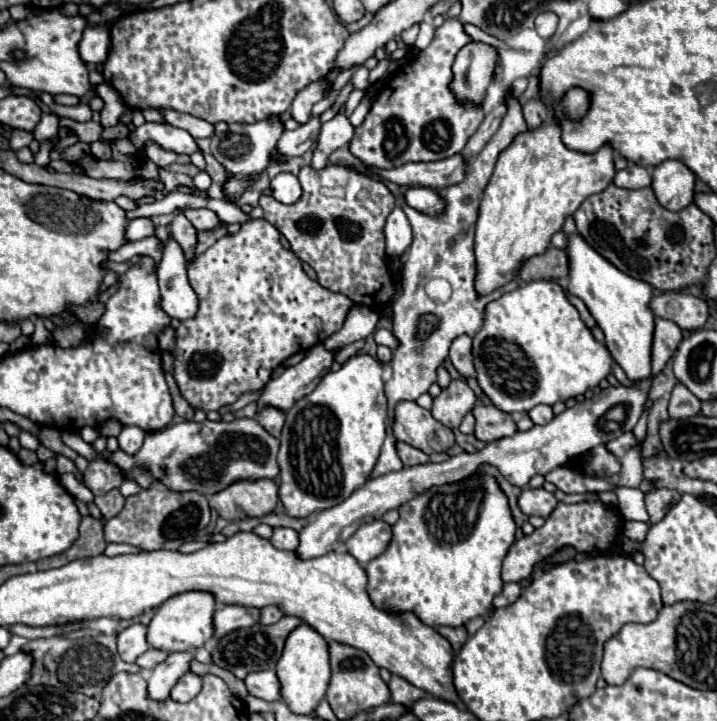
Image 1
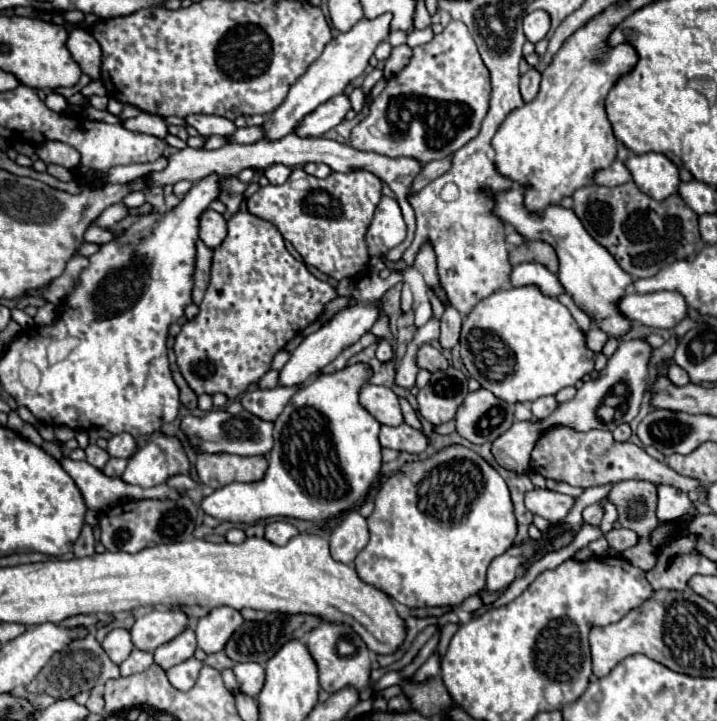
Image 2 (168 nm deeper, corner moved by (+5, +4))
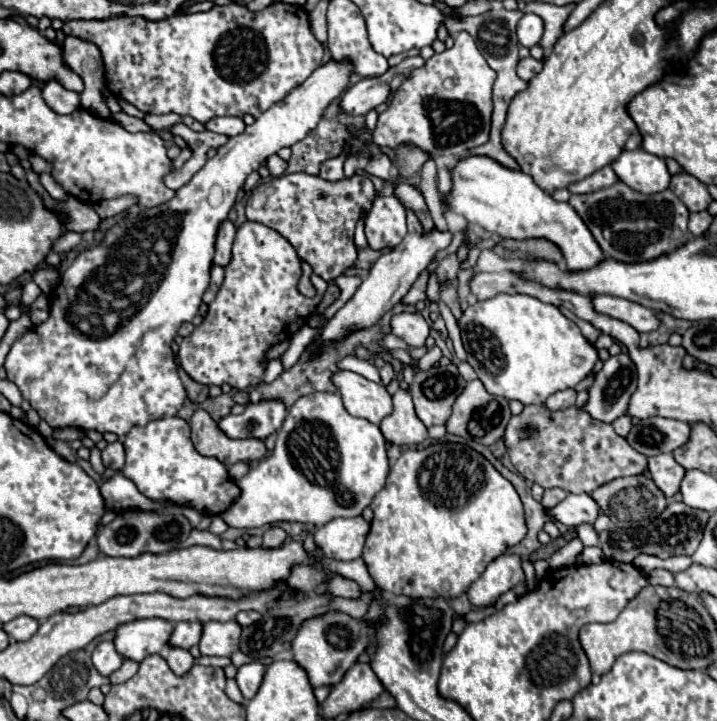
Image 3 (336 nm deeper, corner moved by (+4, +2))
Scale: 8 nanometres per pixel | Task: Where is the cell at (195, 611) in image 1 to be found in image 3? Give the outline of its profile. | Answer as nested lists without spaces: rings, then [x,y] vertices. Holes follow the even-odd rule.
[[[136,619],[116,629],[114,645],[126,659],[142,661],[154,653],[160,653],[168,643],[174,625],[166,619]]]

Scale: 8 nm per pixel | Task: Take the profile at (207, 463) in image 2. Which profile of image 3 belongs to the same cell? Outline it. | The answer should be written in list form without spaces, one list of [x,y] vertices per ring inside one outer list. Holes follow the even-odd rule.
[[[198,409],[192,417],[192,443],[196,451],[204,457],[214,457],[226,467],[242,461],[248,465],[258,463],[266,455],[264,441],[260,439],[226,439],[222,431],[218,431],[216,421],[202,409]]]

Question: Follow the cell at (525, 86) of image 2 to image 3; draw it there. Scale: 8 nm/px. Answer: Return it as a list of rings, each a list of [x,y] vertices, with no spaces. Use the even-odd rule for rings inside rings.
[[[534,57],[522,59],[522,61],[518,63],[518,77],[524,79],[526,83],[528,83],[534,75],[538,75],[540,71],[542,71],[542,61],[536,61]]]

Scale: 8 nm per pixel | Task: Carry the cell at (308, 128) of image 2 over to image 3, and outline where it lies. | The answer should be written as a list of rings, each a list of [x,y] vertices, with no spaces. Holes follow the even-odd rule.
[[[408,57],[400,65],[390,67],[380,77],[366,77],[362,83],[358,81],[354,87],[348,87],[340,99],[340,111],[344,115],[366,115],[370,109],[384,103],[390,95],[390,81],[398,73],[408,73],[408,69],[422,67],[422,57]]]

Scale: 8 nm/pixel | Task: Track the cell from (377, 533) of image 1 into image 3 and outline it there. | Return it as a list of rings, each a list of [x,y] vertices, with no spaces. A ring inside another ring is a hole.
[[[364,517],[332,519],[314,533],[316,545],[328,559],[354,561],[362,555],[370,523]]]

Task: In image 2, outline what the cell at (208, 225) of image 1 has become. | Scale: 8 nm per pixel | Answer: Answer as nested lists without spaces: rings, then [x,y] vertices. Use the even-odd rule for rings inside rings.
[[[213,209],[205,211],[201,217],[201,231],[199,237],[201,241],[209,247],[209,249],[217,249],[217,245],[221,245],[221,241],[225,239],[225,217]]]

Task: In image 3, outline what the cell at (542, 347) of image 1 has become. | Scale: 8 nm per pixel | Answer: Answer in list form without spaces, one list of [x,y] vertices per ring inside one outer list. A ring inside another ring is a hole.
[[[496,295],[486,301],[470,305],[462,319],[458,321],[462,331],[462,343],[468,353],[468,363],[476,371],[478,379],[492,395],[502,395],[504,399],[516,399],[522,405],[544,403],[552,393],[576,387],[584,377],[592,373],[598,353],[592,343],[588,343],[578,325],[564,317],[558,307],[538,301],[530,295]]]

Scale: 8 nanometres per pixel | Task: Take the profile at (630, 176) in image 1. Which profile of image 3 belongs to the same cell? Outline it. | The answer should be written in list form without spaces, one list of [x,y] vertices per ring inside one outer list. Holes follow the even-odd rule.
[[[602,167],[600,171],[592,173],[590,177],[578,181],[578,183],[572,183],[568,187],[570,193],[594,193],[594,191],[600,191],[600,189],[606,189],[606,187],[612,187],[614,183],[618,181],[616,173],[612,167]]]

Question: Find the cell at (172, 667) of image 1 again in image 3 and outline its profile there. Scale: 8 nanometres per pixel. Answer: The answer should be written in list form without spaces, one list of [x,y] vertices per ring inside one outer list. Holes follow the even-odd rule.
[[[178,623],[170,635],[170,647],[180,647],[180,649],[190,649],[194,645],[198,645],[202,635],[202,625],[200,623]]]

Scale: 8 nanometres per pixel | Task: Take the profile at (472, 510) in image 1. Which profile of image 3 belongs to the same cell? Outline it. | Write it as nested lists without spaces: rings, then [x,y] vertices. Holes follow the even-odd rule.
[[[436,443],[424,449],[408,449],[404,451],[398,461],[394,463],[394,467],[388,473],[386,485],[384,489],[372,499],[372,511],[374,511],[374,519],[370,523],[370,533],[362,551],[362,559],[368,567],[370,577],[374,579],[376,587],[384,593],[394,593],[394,595],[408,595],[412,599],[454,599],[460,597],[462,593],[466,593],[466,589],[480,577],[480,573],[486,569],[486,565],[490,561],[494,561],[498,555],[502,555],[508,549],[506,541],[522,541],[526,535],[526,523],[524,523],[524,511],[522,511],[522,503],[520,497],[516,493],[516,489],[512,487],[510,481],[506,481],[490,463],[488,459],[484,459],[478,451],[470,449],[468,445],[462,443]]]

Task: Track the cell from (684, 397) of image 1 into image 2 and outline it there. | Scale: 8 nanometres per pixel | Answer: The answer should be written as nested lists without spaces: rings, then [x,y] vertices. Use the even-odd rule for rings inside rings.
[[[671,363],[669,371],[667,371],[667,377],[675,383],[675,385],[687,385],[689,383],[689,375],[685,373],[685,369],[681,369],[679,365]]]

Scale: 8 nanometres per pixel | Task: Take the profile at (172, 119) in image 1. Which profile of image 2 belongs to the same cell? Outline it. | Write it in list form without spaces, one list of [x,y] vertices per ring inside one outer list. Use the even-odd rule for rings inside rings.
[[[189,115],[187,123],[193,125],[203,137],[231,135],[231,133],[237,131],[237,127],[235,127],[235,123],[231,119],[217,117],[217,115]]]

